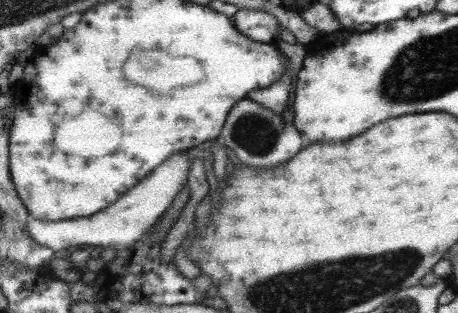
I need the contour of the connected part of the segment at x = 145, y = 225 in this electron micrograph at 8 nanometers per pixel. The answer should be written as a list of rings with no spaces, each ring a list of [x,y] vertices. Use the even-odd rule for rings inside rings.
[[[185,151],[171,156],[150,176],[122,196],[116,204],[112,204],[111,207],[96,215],[58,222],[29,218],[28,228],[25,230],[41,246],[50,248],[54,252],[80,245],[109,247],[114,248],[117,252],[120,250],[128,252],[168,211],[174,198],[178,196],[178,192],[182,190],[185,183],[187,184],[188,170],[190,170],[190,162],[193,158],[188,159],[184,155]]]

